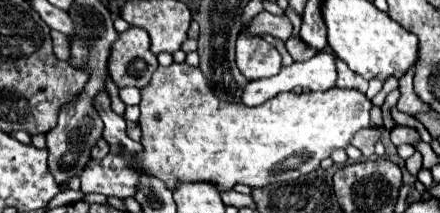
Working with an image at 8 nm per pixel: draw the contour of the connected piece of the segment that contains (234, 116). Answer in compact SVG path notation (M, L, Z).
M186 63L158 67L150 85L144 87L140 95L144 151L138 155L138 171L158 175L170 189L174 189L176 181L212 181L220 191L232 189L236 183L264 187L276 181L294 181L316 171L320 161L330 157L332 151L346 149L358 131L370 129L370 109L374 107L372 101L358 89L340 87L312 93L278 93L274 99L258 107L224 103L212 93L202 71Z

